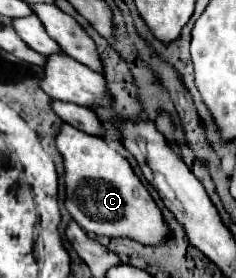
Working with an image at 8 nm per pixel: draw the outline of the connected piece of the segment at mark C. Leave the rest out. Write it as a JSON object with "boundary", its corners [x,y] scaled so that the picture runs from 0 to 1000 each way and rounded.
{"boundary":[[[275,442],[242,486],[242,536],[275,572],[275,745],[292,752],[301,781],[326,795],[343,824],[462,860],[538,853],[597,881],[640,881],[640,888],[716,874],[716,802],[699,795],[674,737],[648,723],[640,694],[581,637],[555,586],[521,558],[504,558],[479,529],[462,529],[445,500],[411,486],[377,486]]]}

